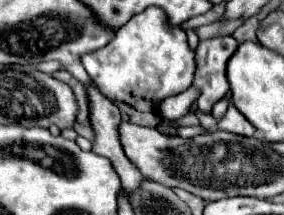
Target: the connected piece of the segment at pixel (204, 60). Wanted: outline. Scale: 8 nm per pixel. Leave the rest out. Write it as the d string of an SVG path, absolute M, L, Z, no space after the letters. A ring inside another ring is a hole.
M219 36L201 40L197 46L197 76L195 86L201 90L201 96L195 104L195 110L203 114L211 114L215 102L219 102L227 92L227 60L233 56L237 48L237 40L233 36Z

